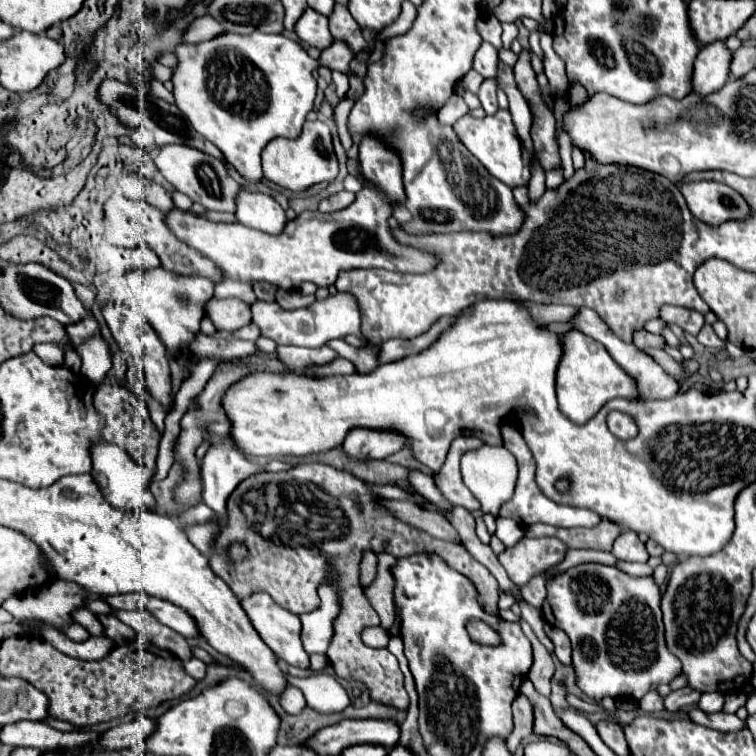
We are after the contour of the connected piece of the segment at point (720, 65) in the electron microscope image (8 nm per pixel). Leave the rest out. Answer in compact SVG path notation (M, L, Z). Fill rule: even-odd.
M722 41L700 47L698 57L694 61L694 73L690 79L692 93L710 95L716 89L720 89L728 79L730 57L732 55Z

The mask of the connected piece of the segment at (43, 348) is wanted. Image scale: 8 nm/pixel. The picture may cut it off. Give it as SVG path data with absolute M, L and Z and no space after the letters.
M38 343L34 345L34 353L48 365L62 365L64 357L64 347L54 345L54 343Z

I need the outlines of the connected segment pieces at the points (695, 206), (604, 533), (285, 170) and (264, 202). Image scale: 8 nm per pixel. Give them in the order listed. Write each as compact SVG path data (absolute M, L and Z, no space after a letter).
M694 181L680 185L680 191L692 215L708 225L722 225L724 221L740 221L752 215L746 199L724 183Z
M602 519L596 527L586 529L586 527L572 527L572 529L562 529L562 527L552 527L546 523L536 523L526 527L528 537L556 537L572 549L596 549L596 551L610 551L614 539L620 533L620 525Z
M308 123L302 129L302 135L296 139L286 139L286 137L272 139L262 151L262 167L266 179L290 191L304 191L310 185L334 181L334 177L338 175L338 159L332 149L330 129L324 123L322 125Z
M240 189L236 195L236 219L246 227L264 233L280 233L286 225L284 209L274 197L248 189Z

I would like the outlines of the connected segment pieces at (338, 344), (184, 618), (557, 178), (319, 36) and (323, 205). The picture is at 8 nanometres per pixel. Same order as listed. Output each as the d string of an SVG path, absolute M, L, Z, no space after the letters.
M332 339L326 345L330 349L334 349L340 357L350 359L360 373L372 371L378 365L378 349L380 349L380 345L366 343L366 347L352 347L346 341L342 341L342 339Z
M150 597L148 605L144 609L150 611L160 623L164 623L166 627L178 631L184 637L202 637L202 633L198 629L198 623L192 621L192 615L188 611L184 611L182 607L170 603L170 601Z
M556 168L545 173L545 185L547 188L556 188L564 180L563 169Z
M310 7L302 13L294 31L302 41L306 41L306 43L310 43L312 47L318 47L318 49L328 47L330 39L332 39L330 31L328 31L328 17L316 13Z
M340 191L336 195L330 195L326 199L320 201L320 211L322 213L334 213L334 211L340 211L340 209L346 209L350 203L354 203L356 195L354 193L348 193L348 191Z

